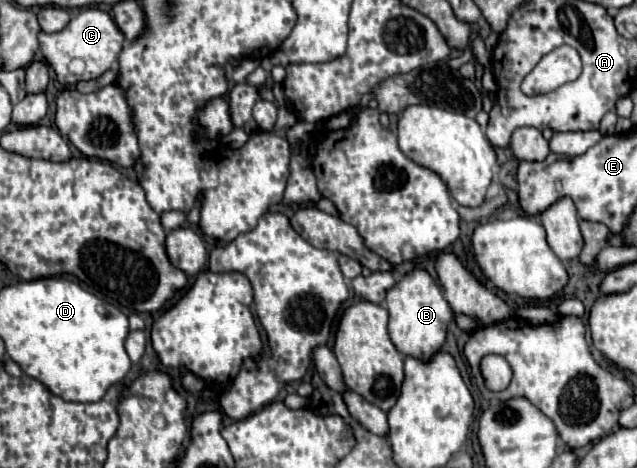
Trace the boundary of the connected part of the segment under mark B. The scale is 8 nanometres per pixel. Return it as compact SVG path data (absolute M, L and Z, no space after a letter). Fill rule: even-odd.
M414 268L400 282L396 282L394 288L390 288L386 294L384 306L390 312L390 340L402 354L428 360L434 352L440 350L446 338L448 322L452 320L452 310L444 300L436 280L426 270Z

